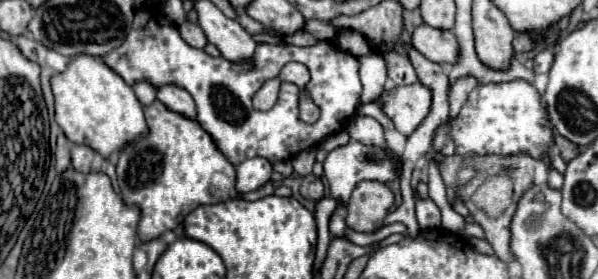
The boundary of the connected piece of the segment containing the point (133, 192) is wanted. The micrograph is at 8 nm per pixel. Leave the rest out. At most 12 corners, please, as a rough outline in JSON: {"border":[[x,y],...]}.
{"border":[[161,102],[117,160],[137,236],[237,198],[235,166]]}

